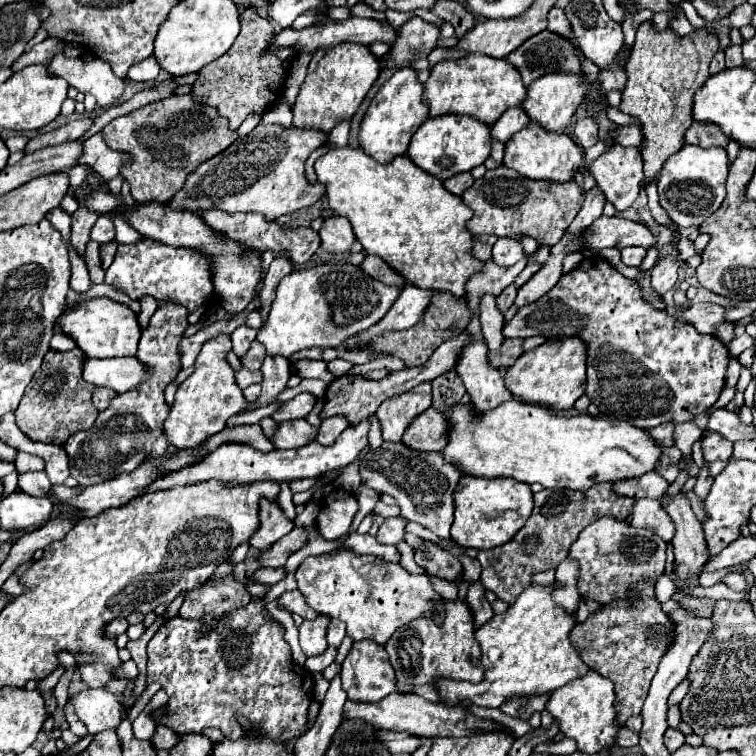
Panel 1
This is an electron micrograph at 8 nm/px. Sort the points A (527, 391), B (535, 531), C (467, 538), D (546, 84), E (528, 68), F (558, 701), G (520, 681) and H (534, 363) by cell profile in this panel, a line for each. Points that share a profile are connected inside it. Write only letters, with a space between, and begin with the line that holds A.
A H
B
C
D
E
F
G

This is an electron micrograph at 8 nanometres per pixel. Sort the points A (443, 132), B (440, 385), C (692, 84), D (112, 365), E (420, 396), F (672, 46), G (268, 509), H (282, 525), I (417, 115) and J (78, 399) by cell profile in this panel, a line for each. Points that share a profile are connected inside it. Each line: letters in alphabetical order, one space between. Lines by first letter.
A
B
C F
D
E
G H
I
J

